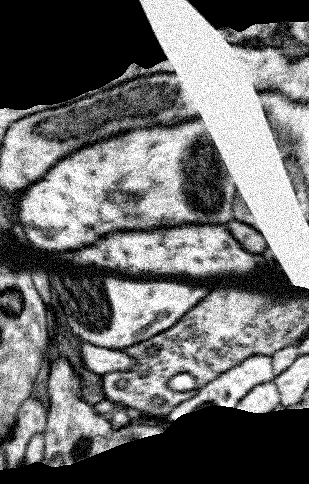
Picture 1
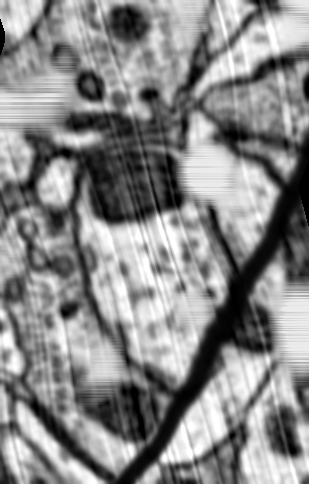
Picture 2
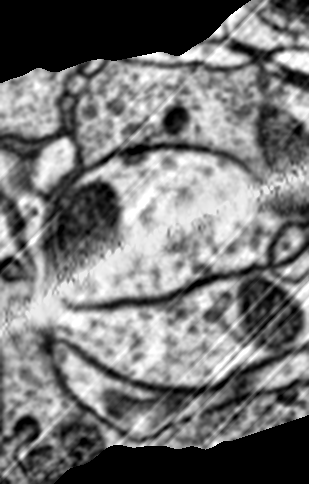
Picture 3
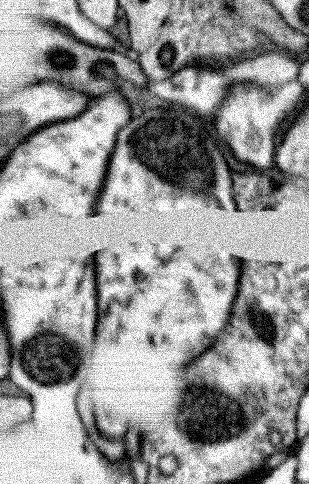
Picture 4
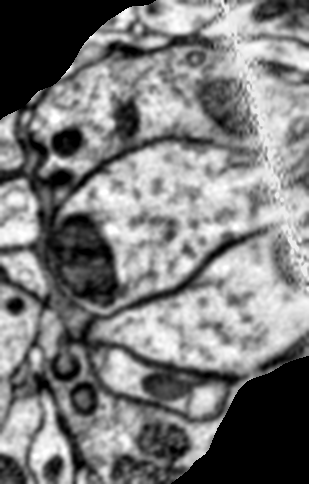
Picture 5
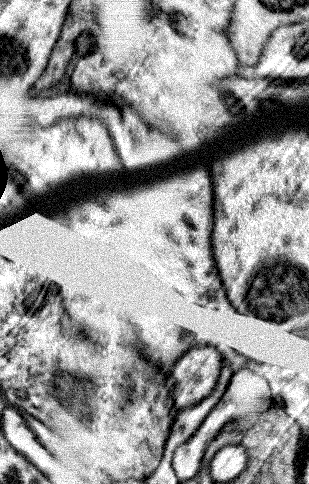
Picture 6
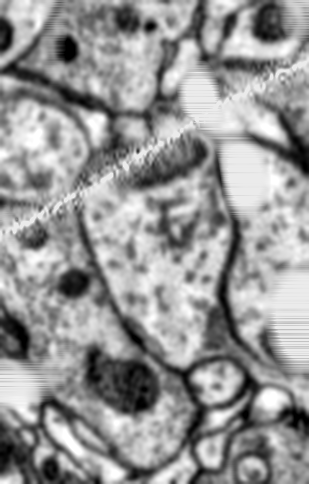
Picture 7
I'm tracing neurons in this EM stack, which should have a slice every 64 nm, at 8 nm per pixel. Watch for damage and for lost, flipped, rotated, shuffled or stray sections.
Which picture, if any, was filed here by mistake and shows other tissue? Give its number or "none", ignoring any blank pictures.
none

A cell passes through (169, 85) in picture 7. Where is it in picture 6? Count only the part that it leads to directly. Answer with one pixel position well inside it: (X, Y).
(222, 60)

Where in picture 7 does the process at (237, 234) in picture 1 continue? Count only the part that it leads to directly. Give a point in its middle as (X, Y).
(215, 383)

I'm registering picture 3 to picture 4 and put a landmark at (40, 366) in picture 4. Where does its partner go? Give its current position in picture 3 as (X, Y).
(286, 326)

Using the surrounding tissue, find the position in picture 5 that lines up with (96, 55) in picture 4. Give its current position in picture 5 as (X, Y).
(56, 381)

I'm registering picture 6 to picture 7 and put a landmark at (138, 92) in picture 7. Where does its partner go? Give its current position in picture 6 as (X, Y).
(168, 100)

